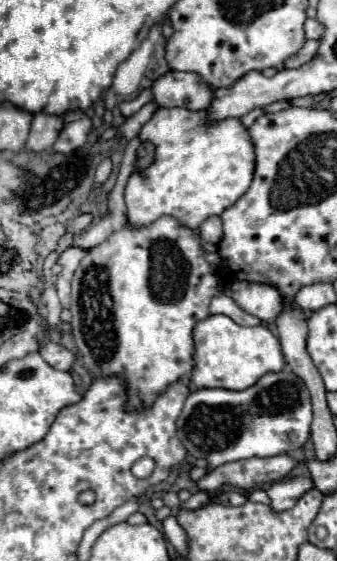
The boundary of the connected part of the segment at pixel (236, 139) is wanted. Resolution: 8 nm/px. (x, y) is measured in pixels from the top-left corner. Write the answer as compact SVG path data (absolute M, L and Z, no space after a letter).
M159 108L153 118L141 128L139 138L149 140L157 146L157 158L145 172L133 172L127 188L125 188L125 204L127 204L127 220L133 226L147 226L155 222L159 216L175 216L179 222L189 226L195 234L199 226L215 214L221 214L225 208L233 206L237 198L241 198L255 172L255 148L249 140L247 128L239 118L217 120L217 124L209 124L205 120L207 110L187 110L187 108Z

